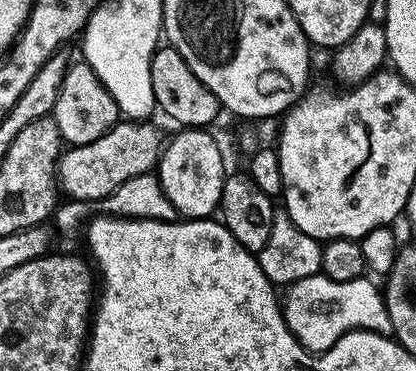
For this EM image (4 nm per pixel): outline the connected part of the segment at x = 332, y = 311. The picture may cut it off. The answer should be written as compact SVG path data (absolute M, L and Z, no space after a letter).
M319 273L304 277L304 281L289 284L285 288L286 299L284 295L284 302L281 304L288 329L311 353L329 351L332 345L336 345L336 341L340 341L340 337L350 331L375 331L381 335L390 335L394 326L388 317L386 300L379 284L377 287L373 281L375 282L370 277L332 281Z

